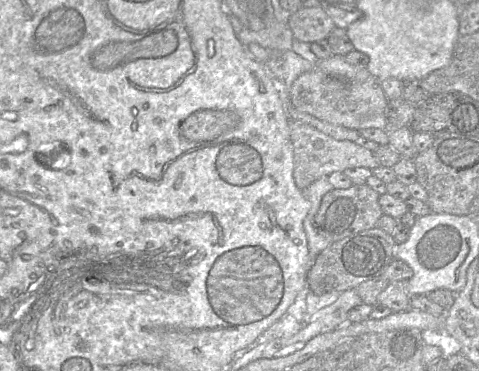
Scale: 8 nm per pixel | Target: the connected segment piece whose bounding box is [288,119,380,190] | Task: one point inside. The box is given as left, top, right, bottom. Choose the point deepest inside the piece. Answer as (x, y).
(316, 154)

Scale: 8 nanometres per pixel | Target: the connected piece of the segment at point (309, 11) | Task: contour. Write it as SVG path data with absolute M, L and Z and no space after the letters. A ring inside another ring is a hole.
M301 7L288 17L294 40L313 43L327 39L336 27L322 7Z

